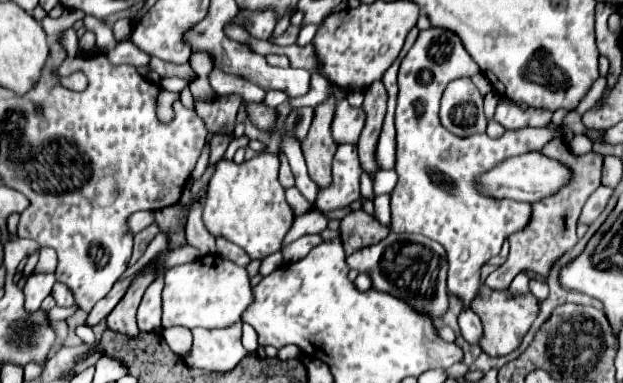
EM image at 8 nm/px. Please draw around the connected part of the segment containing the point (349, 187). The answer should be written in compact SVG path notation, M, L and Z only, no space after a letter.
M339 144L333 159L333 183L319 191L315 201L317 209L333 211L351 205L353 201L359 201L361 199L359 179L361 179L361 165L355 145Z

